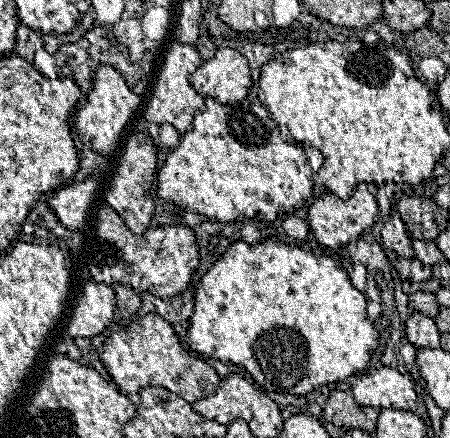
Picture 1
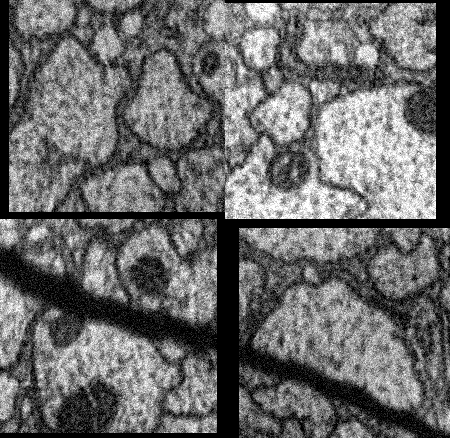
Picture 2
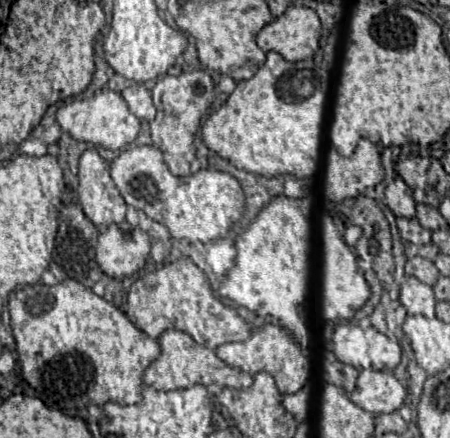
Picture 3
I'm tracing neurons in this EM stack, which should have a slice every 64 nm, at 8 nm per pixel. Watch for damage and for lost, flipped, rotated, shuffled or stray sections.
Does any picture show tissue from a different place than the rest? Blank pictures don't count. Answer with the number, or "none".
none

